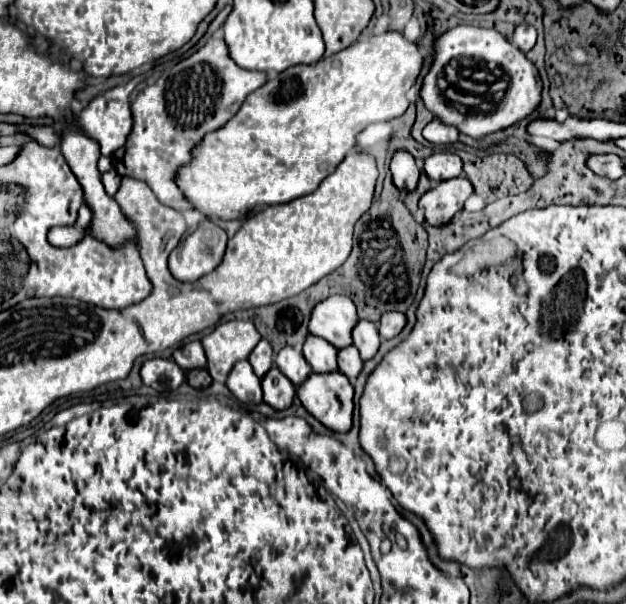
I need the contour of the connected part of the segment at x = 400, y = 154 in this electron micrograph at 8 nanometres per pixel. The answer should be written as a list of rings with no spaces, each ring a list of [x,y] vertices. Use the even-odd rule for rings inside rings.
[[[405,149],[395,151],[395,155],[391,159],[391,175],[393,175],[393,183],[399,189],[411,191],[419,179],[419,169],[415,165],[415,157]]]

